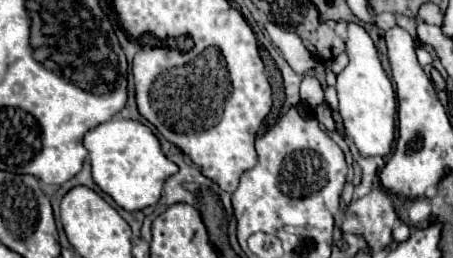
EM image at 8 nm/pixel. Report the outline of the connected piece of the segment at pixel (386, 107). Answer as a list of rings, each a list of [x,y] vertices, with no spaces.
[[[349,23],[349,41],[347,41],[349,65],[337,75],[337,95],[339,95],[339,113],[343,117],[345,133],[353,139],[363,157],[389,155],[395,139],[395,115],[397,115],[397,97],[389,77],[385,75],[375,43],[363,31],[361,25]]]

